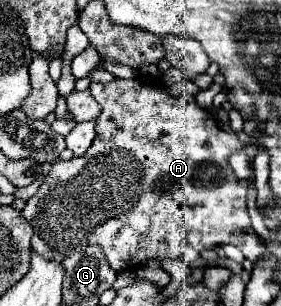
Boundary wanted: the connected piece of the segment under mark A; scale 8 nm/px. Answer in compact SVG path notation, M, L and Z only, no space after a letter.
M115 78L113 82L109 84L99 84L99 82L93 82L91 84L91 94L93 98L99 102L101 106L101 116L97 118L97 136L91 144L91 148L85 152L85 156L81 158L71 158L71 160L59 160L51 166L51 172L47 174L47 178L43 180L43 184L39 186L39 190L35 192L33 198L27 200L25 208L21 210L23 218L33 226L33 240L31 240L31 250L37 252L39 256L43 258L49 258L53 262L63 262L69 254L89 246L89 244L97 244L101 246L105 258L107 258L107 264L115 270L115 272L121 272L121 270L127 270L129 266L141 267L145 260L153 260L153 258L180 258L180 246L191 246L195 248L197 252L201 250L207 250L207 248L215 248L215 246L221 246L221 244L233 244L237 246L247 260L251 260L253 264L263 256L263 242L253 236L253 230L251 230L251 222L249 222L249 212L247 212L247 204L245 204L245 198L247 198L247 180L237 180L233 170L229 168L227 164L227 158L237 152L241 148L241 142L237 140L237 136L231 132L225 132L219 128L219 124L215 122L215 118L199 108L195 104L195 96L193 94L181 94L181 96L171 96L163 86L155 86L155 84L149 84L149 82L141 82L139 78L131 78L131 80L119 80Z

